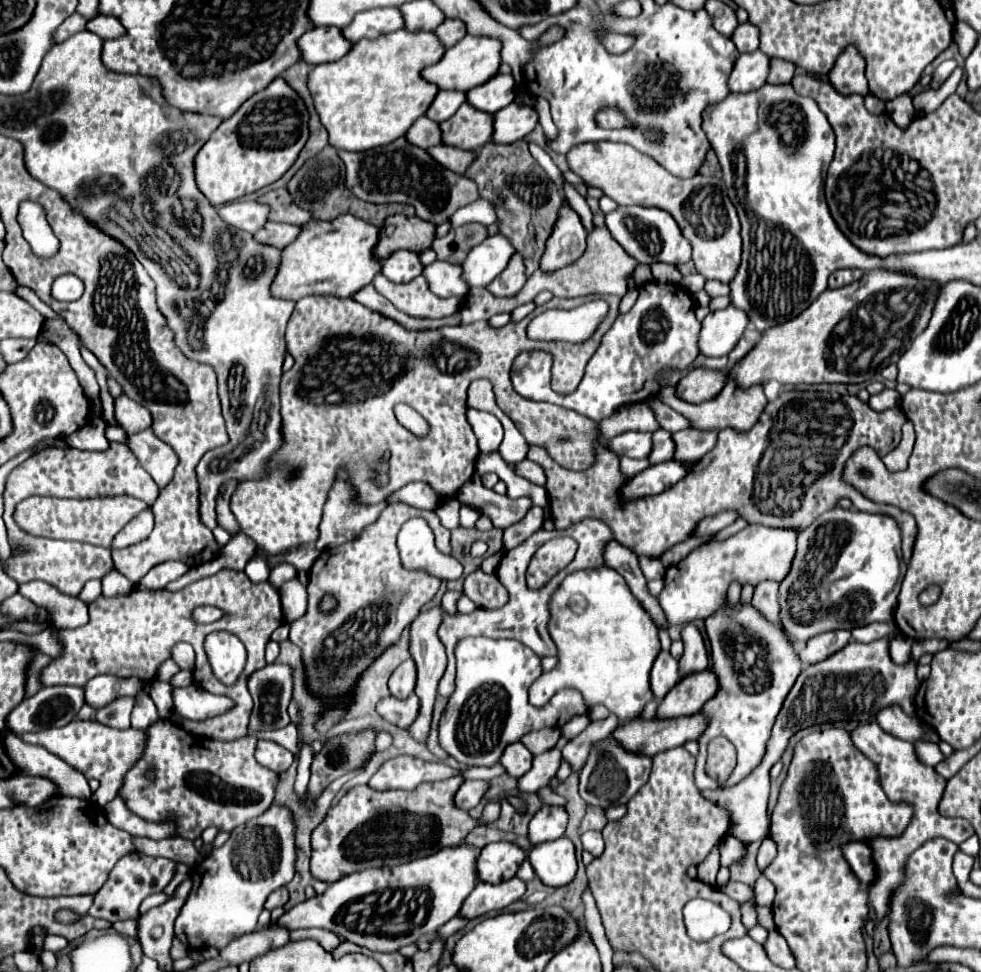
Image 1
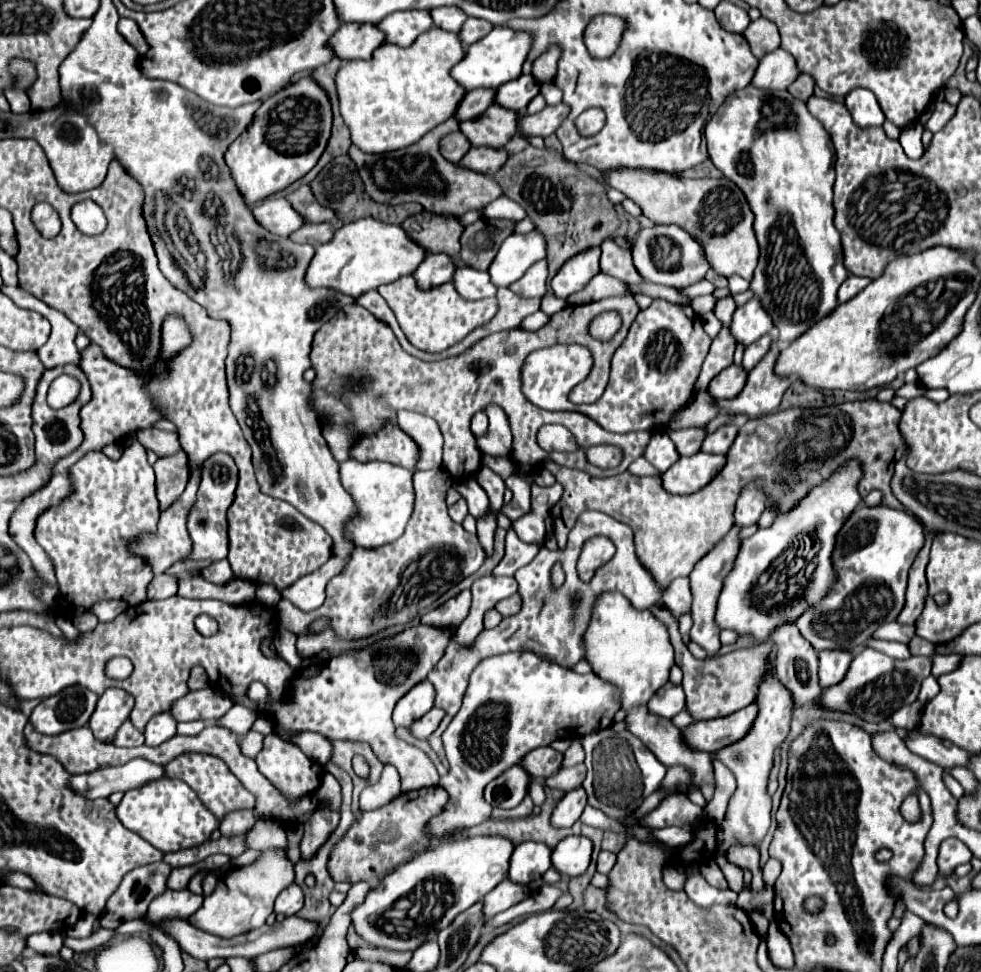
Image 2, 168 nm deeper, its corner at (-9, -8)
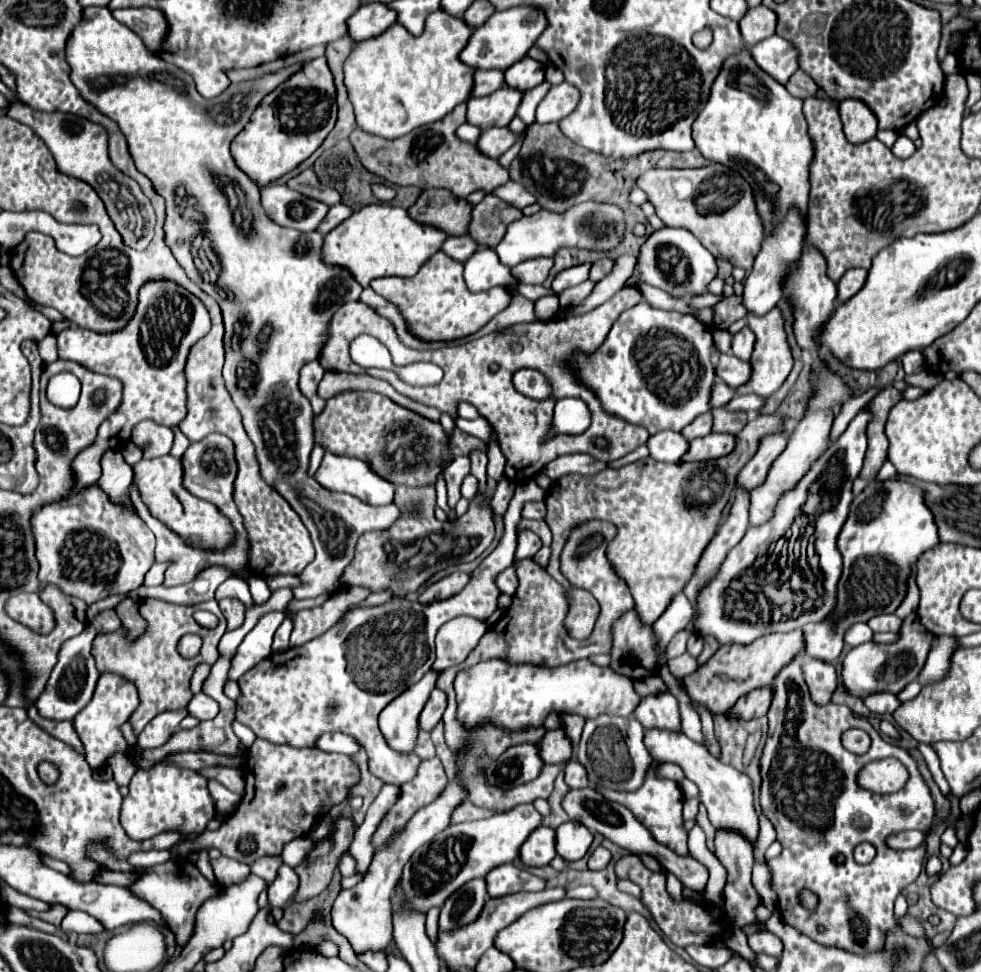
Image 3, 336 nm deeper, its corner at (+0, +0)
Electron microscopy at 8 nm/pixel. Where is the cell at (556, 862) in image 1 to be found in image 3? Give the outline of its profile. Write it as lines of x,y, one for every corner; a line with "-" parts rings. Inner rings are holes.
574,821
562,823
556,829
556,851
566,861
578,861
586,855
594,841
594,835
584,825
578,825

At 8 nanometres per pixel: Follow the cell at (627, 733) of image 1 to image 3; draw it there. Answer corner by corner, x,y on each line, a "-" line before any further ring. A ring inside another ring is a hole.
760,687
754,689
750,693
746,693
744,697
740,697
740,701
730,709
730,715
734,719
742,717
742,719
756,719
768,713
772,703
772,687

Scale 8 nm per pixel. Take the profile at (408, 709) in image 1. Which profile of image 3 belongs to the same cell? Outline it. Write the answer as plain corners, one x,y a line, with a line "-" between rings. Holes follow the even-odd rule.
434,689
420,713
420,727
424,731
432,731
438,725
438,721
442,719
444,709
446,709
446,693
440,689

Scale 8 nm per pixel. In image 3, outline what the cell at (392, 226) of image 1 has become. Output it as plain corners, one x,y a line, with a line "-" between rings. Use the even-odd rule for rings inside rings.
428,189
420,195
408,213
426,225
434,225
448,235
466,235
470,225
472,205
466,199
452,195
448,189

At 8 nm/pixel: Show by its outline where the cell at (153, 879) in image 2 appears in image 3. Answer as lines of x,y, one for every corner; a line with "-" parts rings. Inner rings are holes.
136,851
128,857
130,865
136,867
150,867
150,865
158,865
158,863
166,863
170,859
170,851

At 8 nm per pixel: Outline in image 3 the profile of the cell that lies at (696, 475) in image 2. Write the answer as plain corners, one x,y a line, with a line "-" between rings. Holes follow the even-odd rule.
710,433
706,437
698,437
690,443
690,449
682,461
708,461
728,455
736,445
736,437
730,433

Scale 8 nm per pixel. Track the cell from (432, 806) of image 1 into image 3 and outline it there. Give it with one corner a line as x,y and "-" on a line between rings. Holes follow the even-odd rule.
438,757
422,761
416,777
402,785
398,803
388,811
388,815
378,825
378,829
372,837
374,845
380,847
394,833
394,829
404,827
418,809
422,809
424,805
438,799
438,795
442,793
446,783
448,783
448,779
446,779
444,767

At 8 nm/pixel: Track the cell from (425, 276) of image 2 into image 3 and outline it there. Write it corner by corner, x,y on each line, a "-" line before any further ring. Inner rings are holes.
470,235
448,237
446,243
442,245
442,251
448,253
450,257
456,257
456,261
466,261
476,253
476,249
478,249
478,243

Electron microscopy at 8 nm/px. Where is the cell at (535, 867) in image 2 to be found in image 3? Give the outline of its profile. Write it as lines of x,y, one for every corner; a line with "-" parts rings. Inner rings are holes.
538,827
522,845
520,859
528,867
544,867
556,857
556,831
550,827

